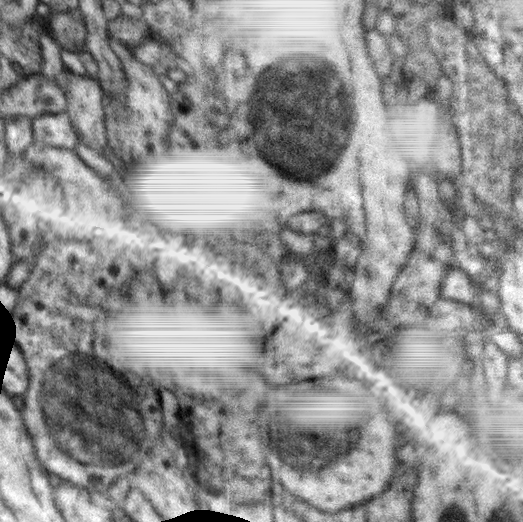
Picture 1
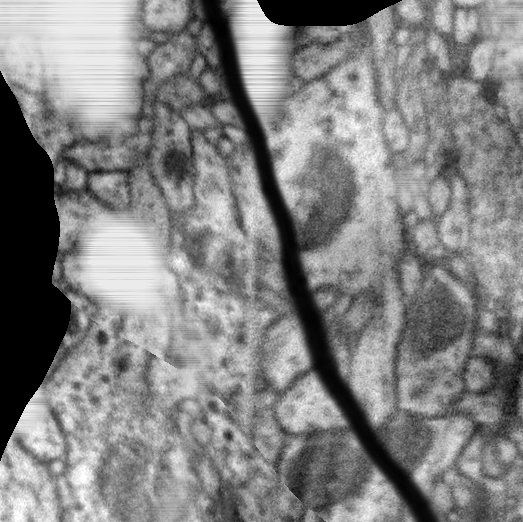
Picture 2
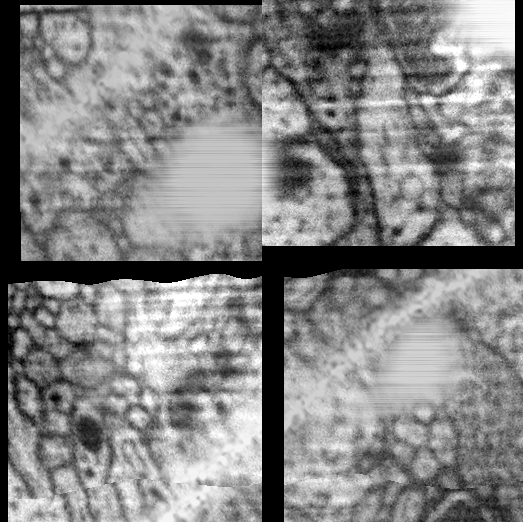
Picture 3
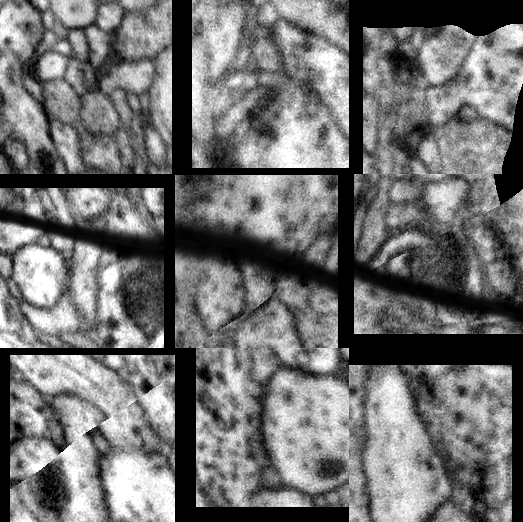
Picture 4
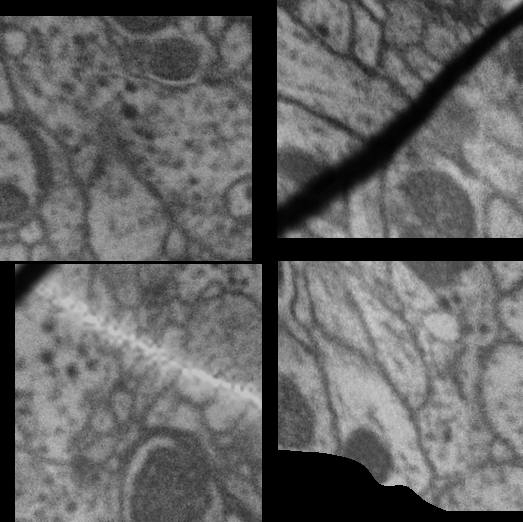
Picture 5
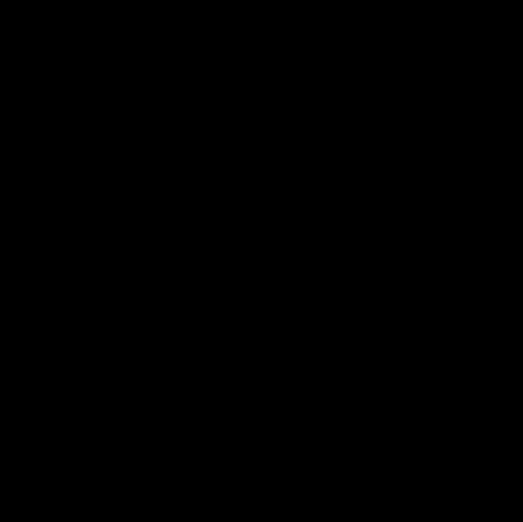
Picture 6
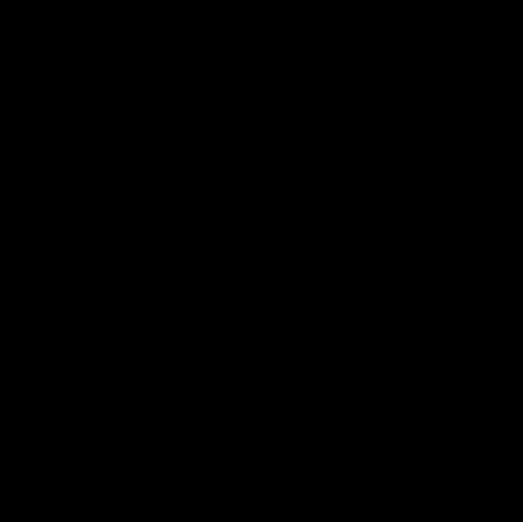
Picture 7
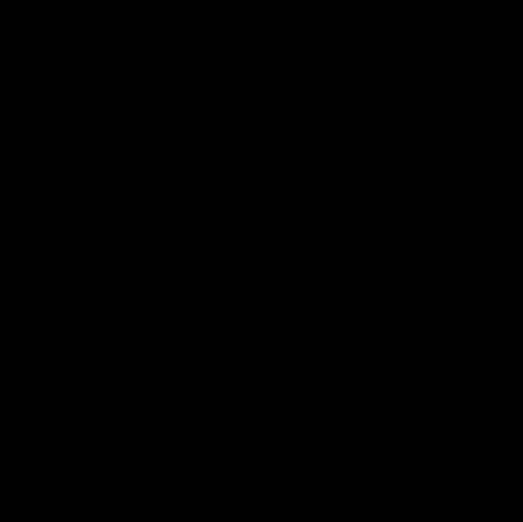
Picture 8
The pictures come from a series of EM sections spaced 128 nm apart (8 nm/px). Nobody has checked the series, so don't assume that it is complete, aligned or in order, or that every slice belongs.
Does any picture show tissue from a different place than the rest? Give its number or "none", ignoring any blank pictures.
none

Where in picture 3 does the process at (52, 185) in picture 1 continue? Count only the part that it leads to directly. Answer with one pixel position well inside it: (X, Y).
(69, 35)

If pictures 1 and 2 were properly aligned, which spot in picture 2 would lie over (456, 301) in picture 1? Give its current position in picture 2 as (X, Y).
(462, 384)

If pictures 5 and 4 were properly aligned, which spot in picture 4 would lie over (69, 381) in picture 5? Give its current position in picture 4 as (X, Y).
(289, 220)

